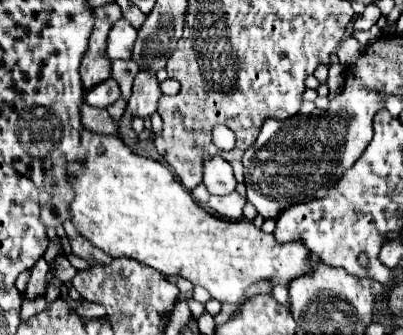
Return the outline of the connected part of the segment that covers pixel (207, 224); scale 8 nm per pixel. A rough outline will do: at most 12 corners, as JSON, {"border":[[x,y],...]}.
{"border":[[81,129],[71,223],[105,255],[241,305],[309,251],[203,211],[173,171]]}

